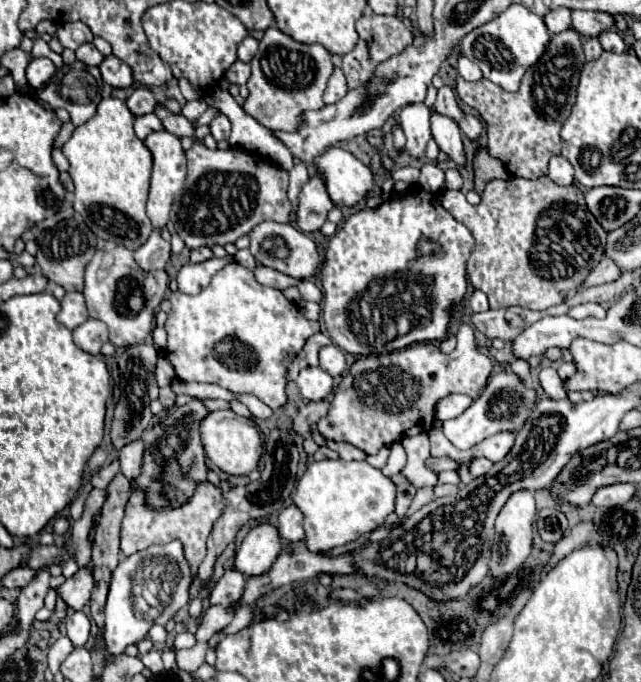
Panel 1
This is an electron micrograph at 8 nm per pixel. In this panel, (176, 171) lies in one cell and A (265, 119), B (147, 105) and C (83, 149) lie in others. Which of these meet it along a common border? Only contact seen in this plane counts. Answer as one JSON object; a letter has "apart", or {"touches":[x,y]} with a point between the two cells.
{"A":"apart","B":"apart","C":{"touches":[149,185]}}

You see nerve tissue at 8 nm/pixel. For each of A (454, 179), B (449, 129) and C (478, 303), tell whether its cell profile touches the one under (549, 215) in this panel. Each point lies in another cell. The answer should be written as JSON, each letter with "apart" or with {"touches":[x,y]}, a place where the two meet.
{"A":{"touches":[452,189]},"B":"apart","C":{"touches":[484,294]}}

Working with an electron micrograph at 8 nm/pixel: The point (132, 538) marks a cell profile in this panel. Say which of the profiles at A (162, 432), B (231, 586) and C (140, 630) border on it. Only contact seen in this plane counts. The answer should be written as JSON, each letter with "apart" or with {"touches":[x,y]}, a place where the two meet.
{"A":{"touches":[169,506]},"B":"apart","C":{"touches":[129,554]}}

